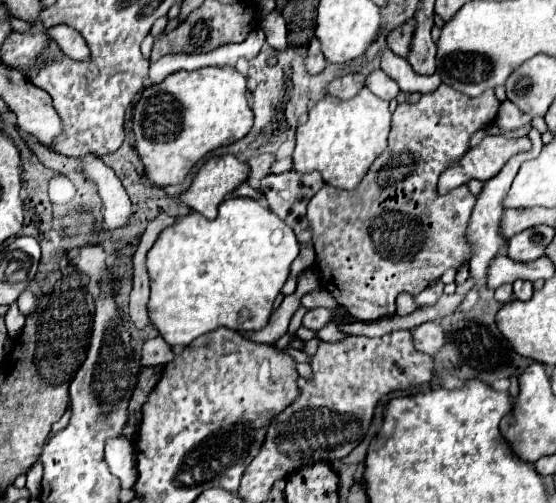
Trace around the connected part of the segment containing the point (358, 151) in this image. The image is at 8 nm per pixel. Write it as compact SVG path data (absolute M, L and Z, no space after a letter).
M367 87L361 89L353 99L347 99L347 101L327 95L309 111L307 121L297 127L297 147L293 153L293 169L297 173L319 171L327 185L333 185L339 189L355 189L359 185L359 181L365 177L371 163L383 153L383 149L387 145L389 129L391 129L389 101L379 99Z

